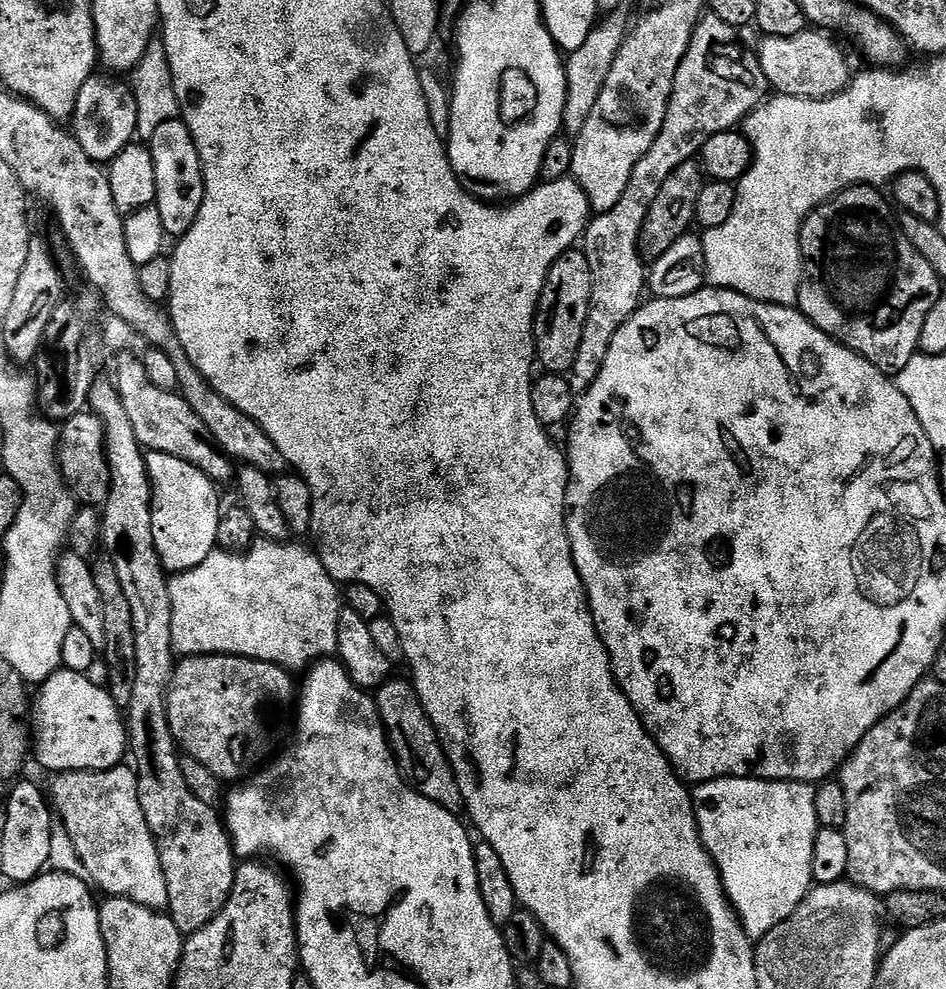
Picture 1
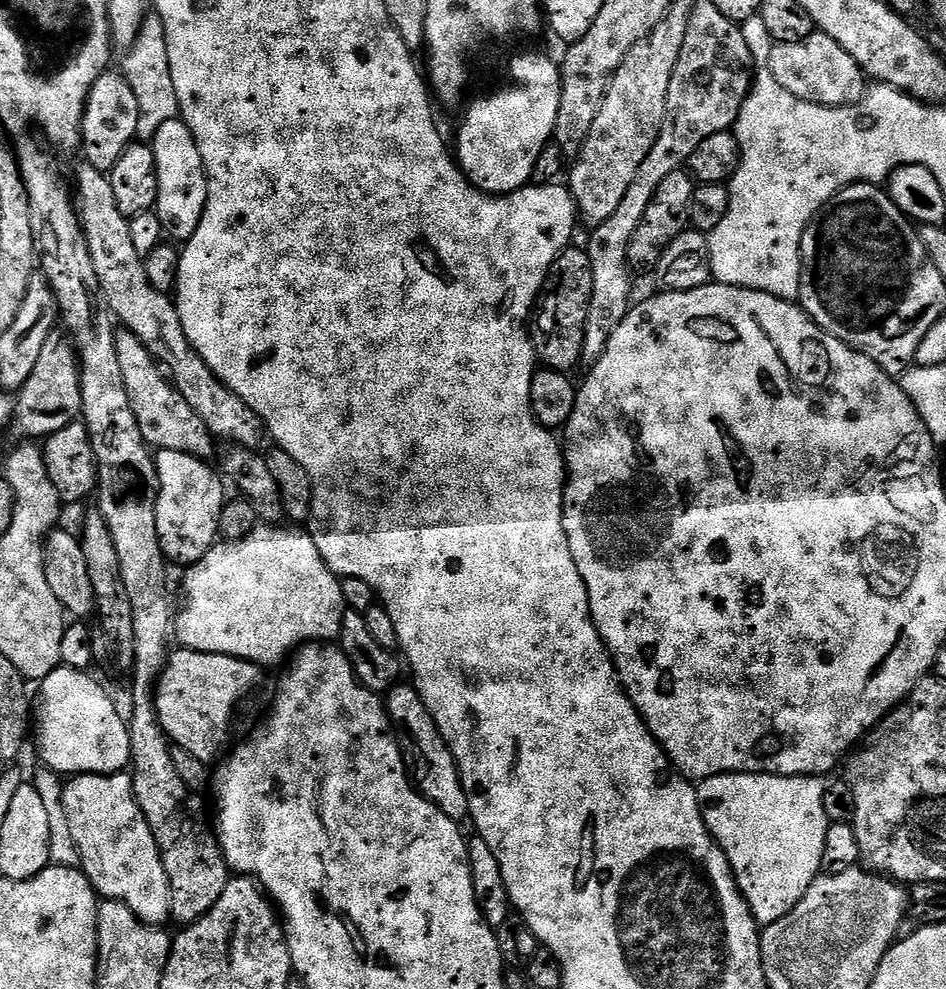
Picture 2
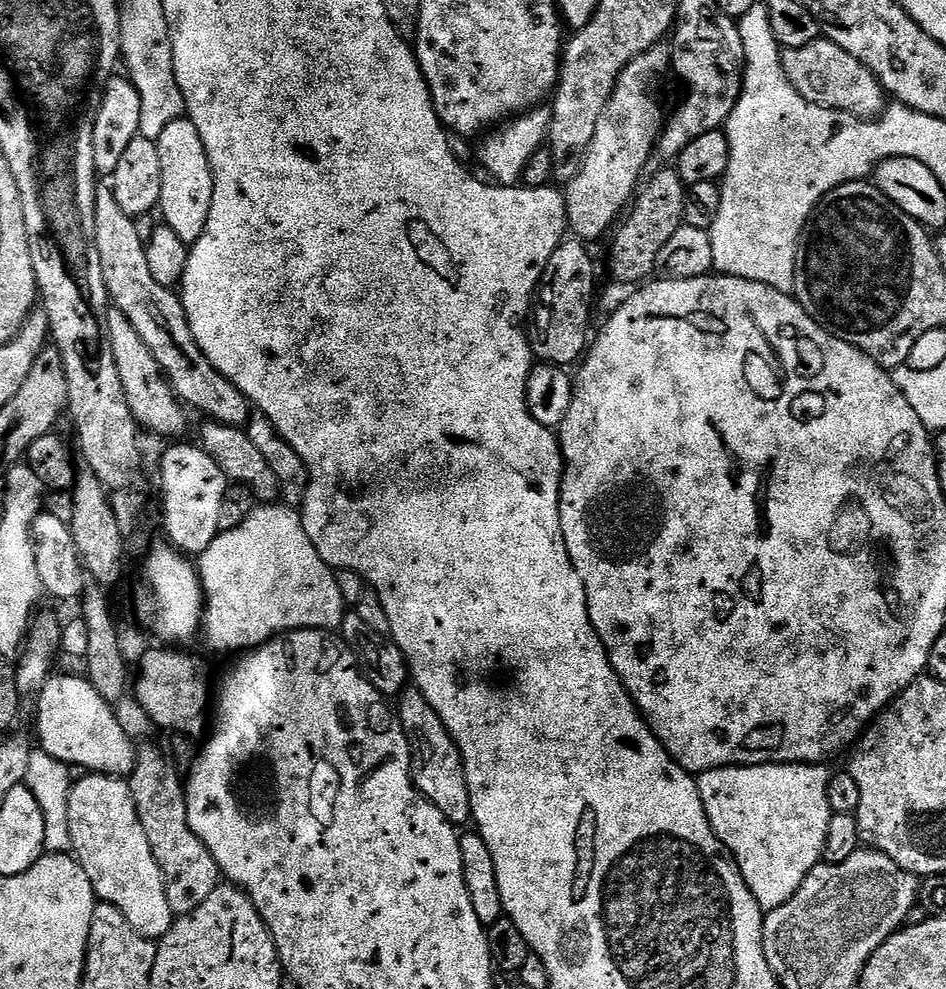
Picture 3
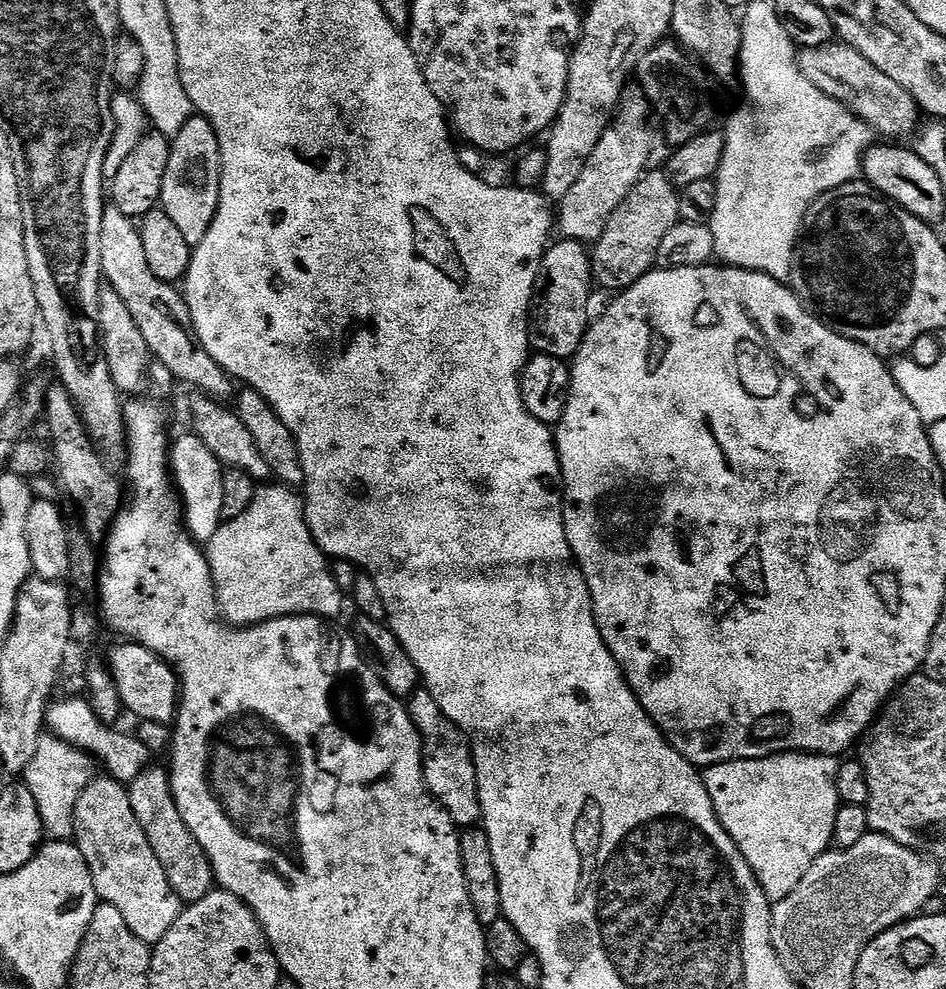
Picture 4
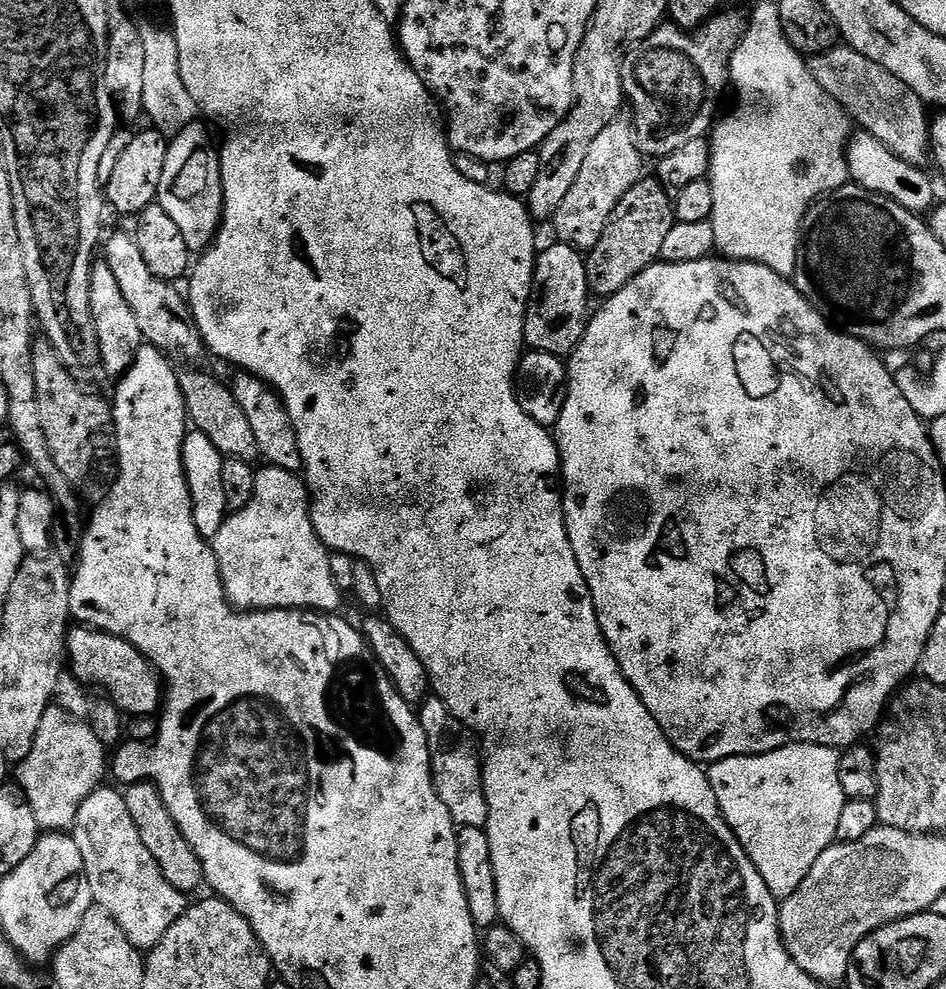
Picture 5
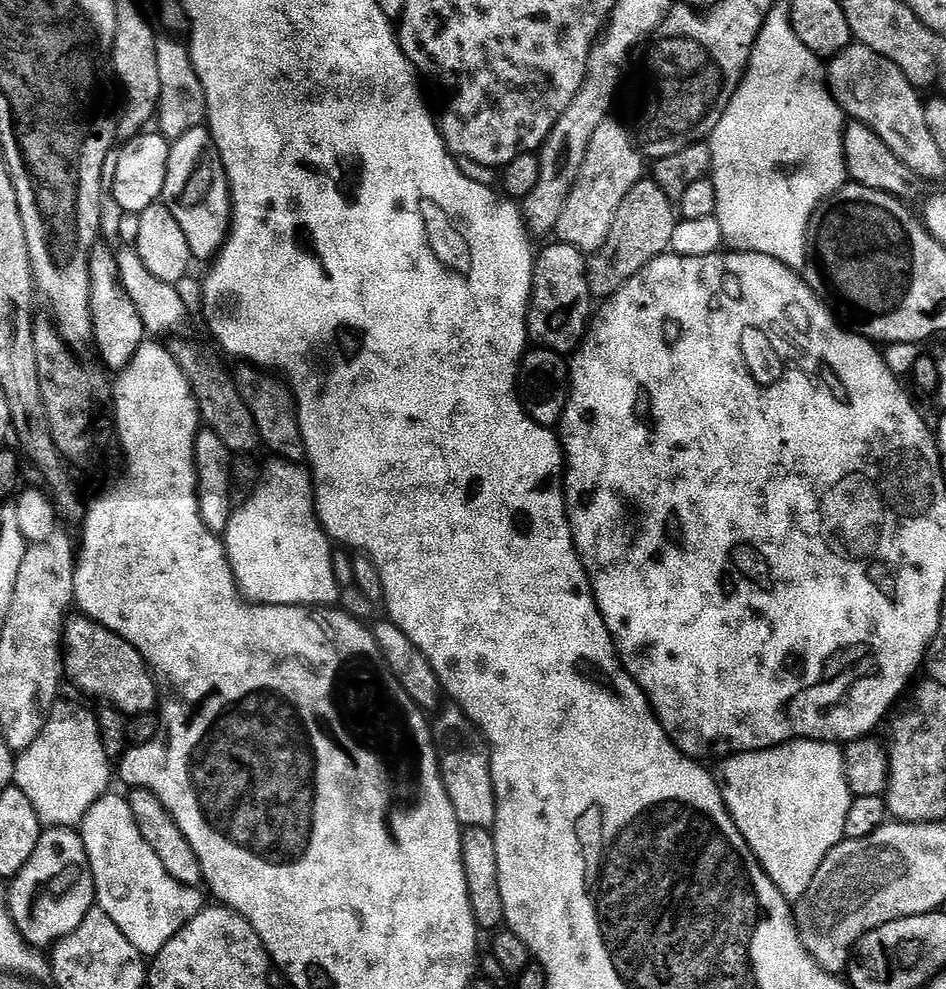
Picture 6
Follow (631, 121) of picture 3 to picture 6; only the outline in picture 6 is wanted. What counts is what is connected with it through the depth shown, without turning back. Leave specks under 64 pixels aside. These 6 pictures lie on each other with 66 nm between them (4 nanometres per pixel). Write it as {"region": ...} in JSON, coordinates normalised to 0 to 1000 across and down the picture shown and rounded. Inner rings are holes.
{"region":[[[641,123],[628,131],[628,140],[624,140],[624,152],[619,152],[619,164],[615,164],[615,172],[611,172],[611,180],[603,192],[603,200],[598,200],[598,208],[594,208],[594,220],[590,220],[586,236],[591,246],[607,249],[618,257],[628,257],[638,248],[649,224],[649,216],[653,216],[653,208],[658,208],[658,200],[662,200],[662,196],[666,196],[672,185],[683,178],[683,162],[674,153],[669,139],[665,132],[663,135],[658,126],[647,124]]]}

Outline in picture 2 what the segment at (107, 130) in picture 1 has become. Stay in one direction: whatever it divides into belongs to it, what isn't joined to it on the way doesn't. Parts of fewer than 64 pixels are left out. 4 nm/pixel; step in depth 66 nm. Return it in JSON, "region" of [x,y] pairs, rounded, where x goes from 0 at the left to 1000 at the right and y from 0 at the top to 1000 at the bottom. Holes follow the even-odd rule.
{"region":[[[122,71],[110,73],[96,88],[89,112],[86,143],[90,163],[106,173],[117,173],[121,165],[145,139],[145,127],[146,99],[142,91],[133,83],[130,74]]]}

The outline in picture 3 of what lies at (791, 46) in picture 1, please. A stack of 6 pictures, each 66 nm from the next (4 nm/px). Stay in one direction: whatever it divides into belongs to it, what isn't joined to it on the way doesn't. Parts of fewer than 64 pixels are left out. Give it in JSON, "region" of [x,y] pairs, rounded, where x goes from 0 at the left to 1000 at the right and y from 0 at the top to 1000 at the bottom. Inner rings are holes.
{"region":[[[868,38],[856,42],[856,47],[832,50],[827,62],[831,79],[841,88],[844,95],[858,105],[884,109],[910,119],[929,118],[937,109],[937,92],[930,80],[907,59],[903,59],[903,55],[896,55],[879,40]]]}

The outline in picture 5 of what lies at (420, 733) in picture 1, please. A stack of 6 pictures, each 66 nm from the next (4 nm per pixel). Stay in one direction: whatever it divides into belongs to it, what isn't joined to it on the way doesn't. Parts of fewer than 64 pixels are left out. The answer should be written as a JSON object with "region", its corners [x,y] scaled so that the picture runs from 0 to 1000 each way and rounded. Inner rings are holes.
{"region":[[[464,707],[449,708],[443,720],[443,731],[452,737],[452,753],[457,759],[457,790],[463,807],[467,807],[471,819],[476,819],[476,827],[486,837],[515,838],[516,812],[512,802],[512,775],[510,756],[504,745],[485,728],[468,728],[461,724],[467,720]]]}

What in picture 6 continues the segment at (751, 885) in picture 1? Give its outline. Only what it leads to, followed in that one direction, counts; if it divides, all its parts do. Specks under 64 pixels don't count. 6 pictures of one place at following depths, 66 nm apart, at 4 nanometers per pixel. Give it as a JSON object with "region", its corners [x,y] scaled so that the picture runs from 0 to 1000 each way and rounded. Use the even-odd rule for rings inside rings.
{"region":[[[837,748],[833,752],[823,752],[804,760],[782,760],[778,764],[762,767],[760,772],[759,792],[761,802],[765,808],[765,814],[770,816],[770,821],[774,824],[775,831],[778,832],[780,839],[784,843],[784,847],[789,847],[793,859],[799,865],[800,872],[805,876],[805,880],[816,889],[818,896],[822,896],[826,904],[834,912],[846,911],[852,904],[852,900],[856,900],[856,892],[860,888],[860,884],[865,884],[865,876],[869,876],[869,872],[875,867],[877,859],[885,857],[888,850],[892,848],[894,823],[899,823],[899,815],[903,806],[896,794],[896,784],[892,778],[892,762],[889,753],[874,748]]]}

